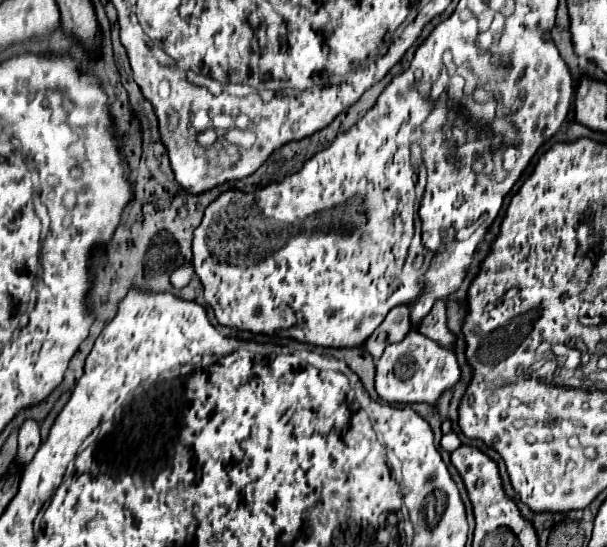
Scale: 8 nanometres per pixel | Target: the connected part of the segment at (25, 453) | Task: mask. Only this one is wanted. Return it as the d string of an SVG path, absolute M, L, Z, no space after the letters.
M26 419L20 427L20 451L18 459L26 465L40 447L40 427L34 419Z

